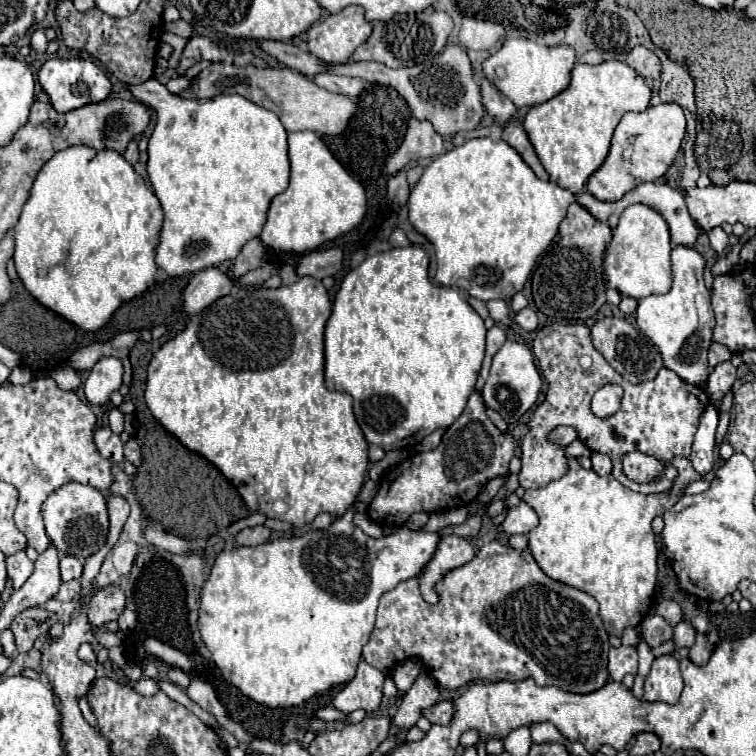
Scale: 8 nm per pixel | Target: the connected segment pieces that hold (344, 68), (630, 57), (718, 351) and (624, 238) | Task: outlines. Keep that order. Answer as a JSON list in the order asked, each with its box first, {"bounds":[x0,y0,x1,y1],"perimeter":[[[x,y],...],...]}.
[{"bounds":[321,46,485,136],"perimeter":[[[447,46],[433,60],[423,62],[413,68],[393,70],[379,62],[345,62],[345,64],[321,62],[321,64],[327,66],[327,70],[333,74],[353,76],[353,78],[361,78],[367,82],[379,82],[379,84],[399,90],[399,94],[407,100],[413,114],[419,120],[433,122],[435,130],[441,136],[453,136],[461,130],[473,130],[485,114],[485,108],[481,104],[479,86],[473,80],[473,70],[469,64],[467,50],[461,46]]]},{"bounds":[627,46,661,80],"perimeter":[[[635,46],[635,50],[631,50],[631,54],[627,54],[627,64],[631,68],[635,68],[635,72],[639,76],[643,76],[645,80],[655,80],[661,76],[661,62],[655,56],[655,52],[647,50],[645,46]]]},{"bounds":[709,342,733,368],"perimeter":[[[713,342],[711,348],[709,348],[709,368],[715,368],[719,362],[731,360],[731,356],[733,356],[733,354],[731,354],[731,350],[729,350],[727,346]]]},{"bounds":[603,204,671,300],"perimeter":[[[631,204],[619,216],[619,224],[613,230],[613,238],[603,254],[603,278],[609,288],[615,288],[623,296],[641,300],[651,294],[667,294],[671,288],[671,238],[669,226],[663,216],[649,206]]]}]

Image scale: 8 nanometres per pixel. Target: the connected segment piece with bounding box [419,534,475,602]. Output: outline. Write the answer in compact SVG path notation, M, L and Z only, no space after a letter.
M457 534L441 536L437 552L433 554L431 562L419 576L419 582L423 582L423 598L427 598L427 602L435 602L435 588L433 588L435 582L439 582L439 578L447 570L467 564L473 556L475 556L475 548L469 540Z

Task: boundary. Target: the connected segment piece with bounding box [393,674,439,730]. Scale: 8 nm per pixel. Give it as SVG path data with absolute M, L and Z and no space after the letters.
M419 674L411 690L405 694L401 706L397 708L397 714L393 716L395 724L405 730L415 726L417 720L421 718L423 708L431 708L433 704L437 704L437 700L439 700L437 682L429 674Z

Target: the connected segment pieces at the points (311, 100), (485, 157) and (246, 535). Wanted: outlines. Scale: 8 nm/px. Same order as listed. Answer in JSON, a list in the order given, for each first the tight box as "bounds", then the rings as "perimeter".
[{"bounds":[181,62,355,136],"perimeter":[[[215,62],[191,80],[191,86],[181,92],[181,98],[211,98],[217,94],[241,94],[247,100],[275,112],[287,132],[311,130],[321,136],[335,136],[347,128],[349,118],[355,114],[355,100],[343,94],[327,92],[325,88],[315,86],[311,78],[289,68],[241,68],[233,64]]]},{"bounds":[407,138,575,302],"perimeter":[[[473,138],[437,156],[425,166],[423,176],[411,188],[407,206],[409,222],[435,248],[435,282],[443,286],[457,286],[487,302],[495,298],[507,300],[523,288],[537,256],[551,244],[567,206],[573,202],[575,194],[571,190],[565,190],[555,182],[535,178],[533,170],[523,162],[523,158],[519,158],[515,150],[511,150],[511,146],[507,146],[507,142]]]},{"bounds":[235,526,271,546],"perimeter":[[[253,526],[253,528],[243,528],[237,536],[235,542],[237,546],[259,546],[269,540],[271,530],[265,526]]]}]

